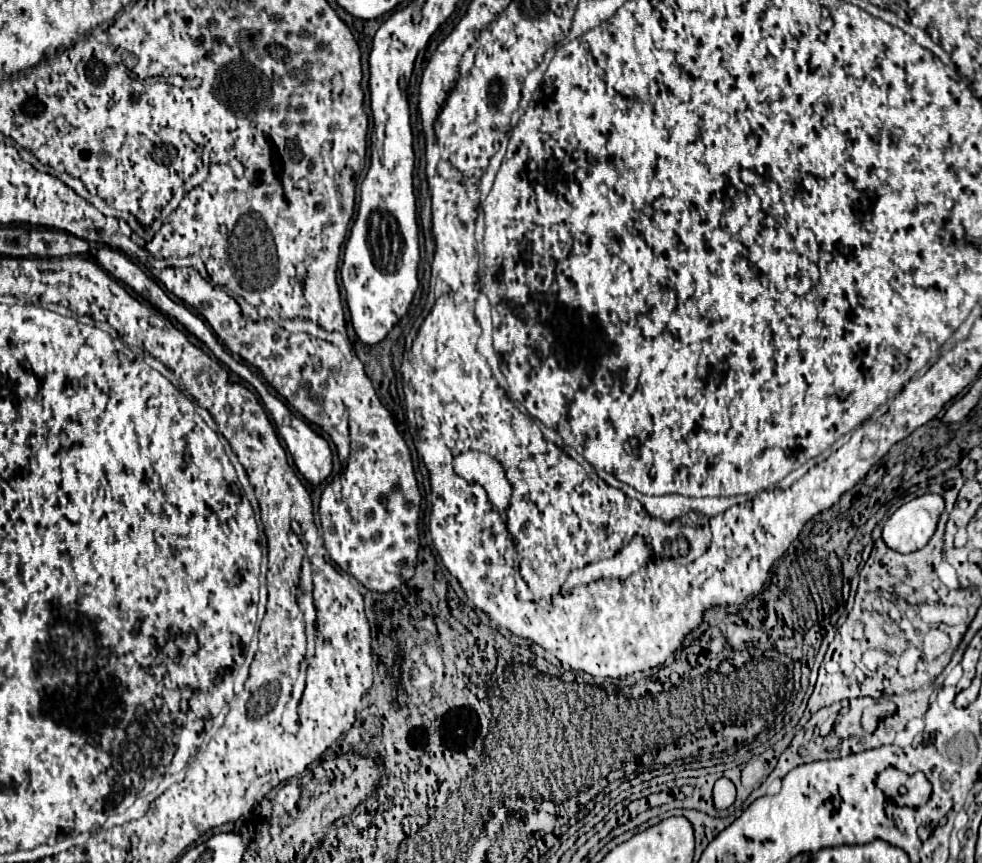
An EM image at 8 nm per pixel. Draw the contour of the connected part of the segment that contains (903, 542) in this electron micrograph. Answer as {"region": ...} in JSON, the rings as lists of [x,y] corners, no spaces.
{"region":[[[923,494],[897,508],[883,526],[885,544],[901,554],[921,550],[933,536],[945,502],[937,494]]]}

